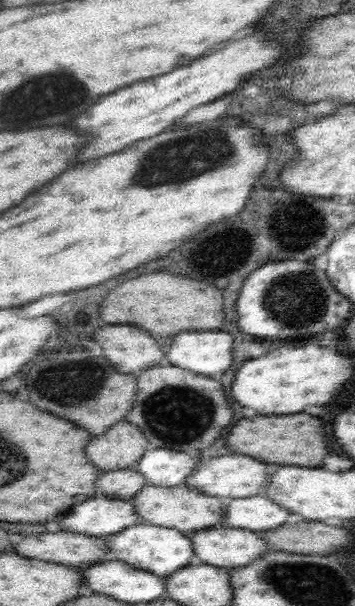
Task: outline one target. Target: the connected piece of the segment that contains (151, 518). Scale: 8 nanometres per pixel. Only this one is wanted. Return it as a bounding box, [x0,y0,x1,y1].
[129,484,225,536]

